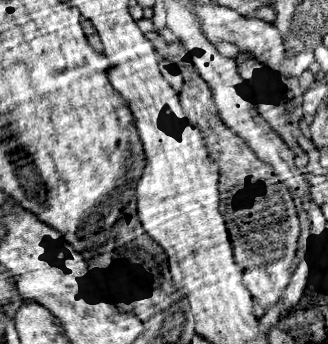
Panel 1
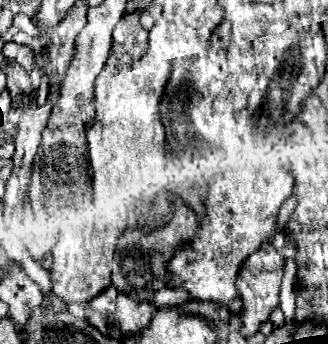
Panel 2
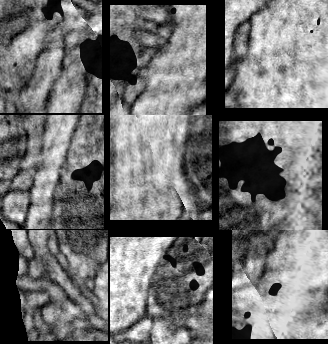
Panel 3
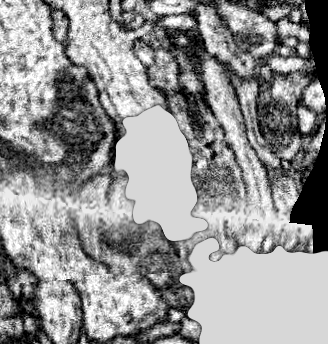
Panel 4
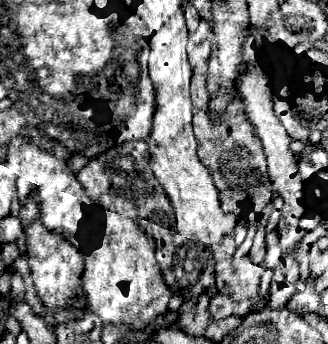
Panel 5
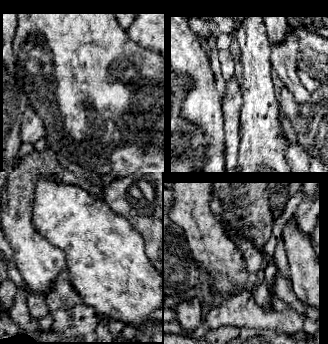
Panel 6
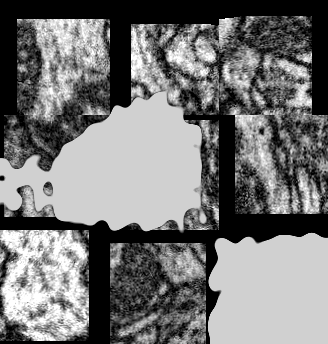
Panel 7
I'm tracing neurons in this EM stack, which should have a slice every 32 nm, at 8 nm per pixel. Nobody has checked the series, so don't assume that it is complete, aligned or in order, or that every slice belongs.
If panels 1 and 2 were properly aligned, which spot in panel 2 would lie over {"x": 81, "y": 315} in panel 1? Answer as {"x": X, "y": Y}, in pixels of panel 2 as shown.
{"x": 224, "y": 256}

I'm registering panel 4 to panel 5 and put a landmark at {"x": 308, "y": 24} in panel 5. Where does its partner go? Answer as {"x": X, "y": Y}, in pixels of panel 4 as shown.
{"x": 261, "y": 39}

